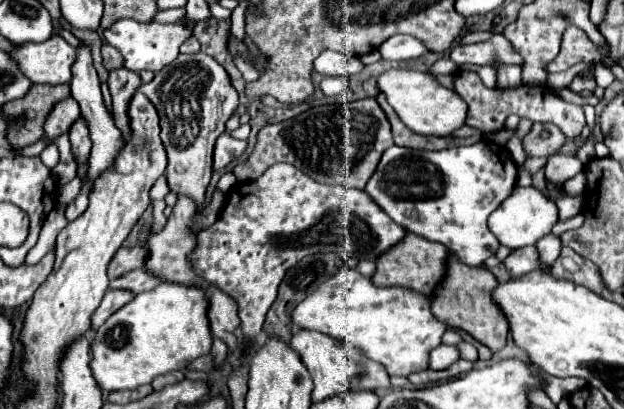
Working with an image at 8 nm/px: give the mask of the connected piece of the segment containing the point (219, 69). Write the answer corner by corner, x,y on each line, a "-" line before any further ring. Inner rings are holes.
197,52
197,54
179,54
177,62
171,62
169,66
161,68
159,72
155,72
155,78
153,78
149,84
143,84
143,86
139,88
139,92
143,92
143,94
153,102
153,106
157,108
159,118
161,118
161,140
163,140
165,150
167,150
167,156
169,156
169,166
167,166
167,172
165,172
165,178
167,178
167,184
169,184
171,192
191,198
191,200
197,204
197,212
201,214
203,208
205,208
205,206
203,206
203,202
205,202
205,190
207,190
207,186
209,186
211,172
213,172
213,146
215,146
215,140
217,140
217,138
221,136
221,132
225,130
225,122
227,122
227,120
235,114
235,110
237,110
237,92
235,92
235,88
231,86
229,74
223,70
223,66
219,66
211,56
207,56
207,54
203,54
203,52
-
219,102
221,102
221,126
219,126
221,132
215,132
215,128
217,128
217,120
219,120

